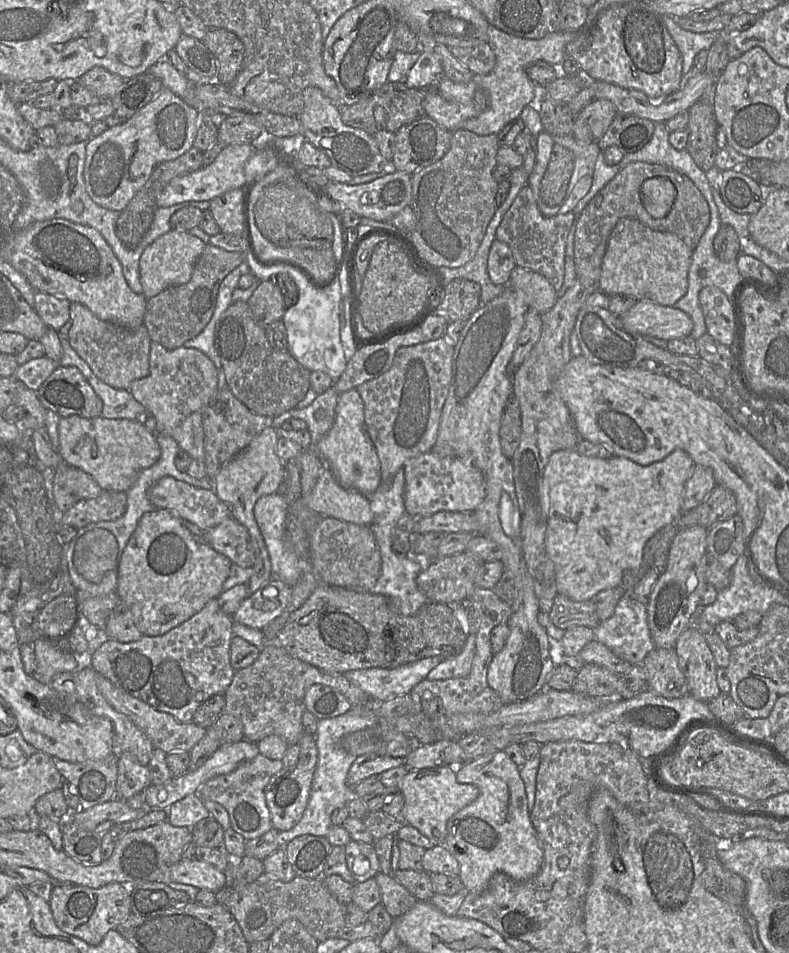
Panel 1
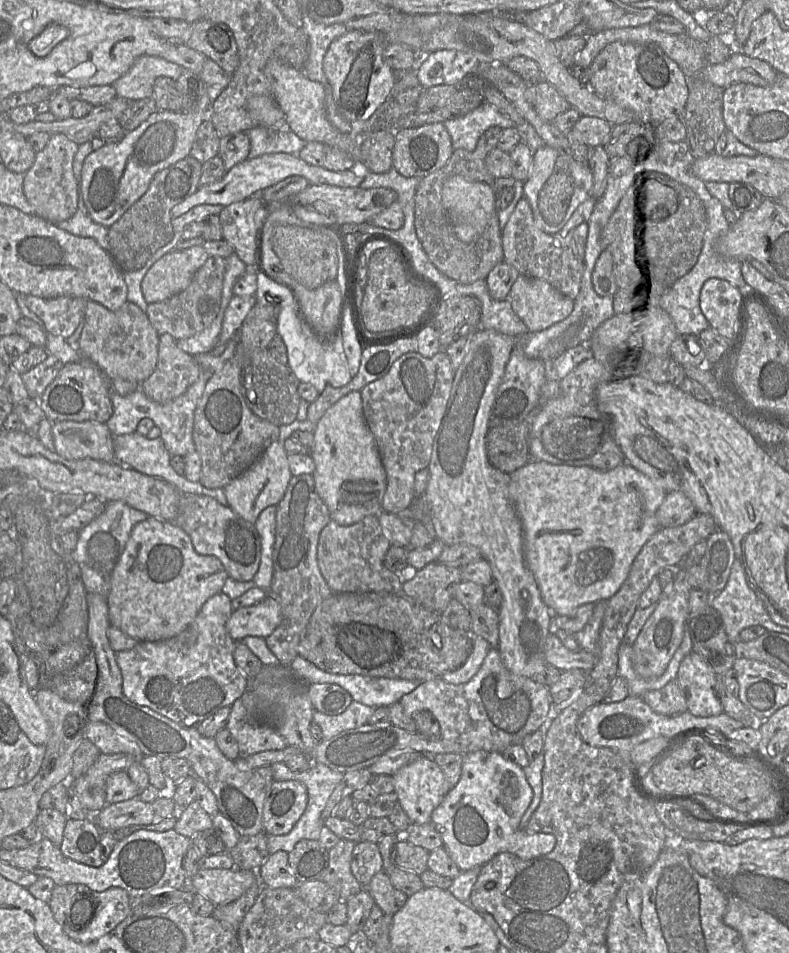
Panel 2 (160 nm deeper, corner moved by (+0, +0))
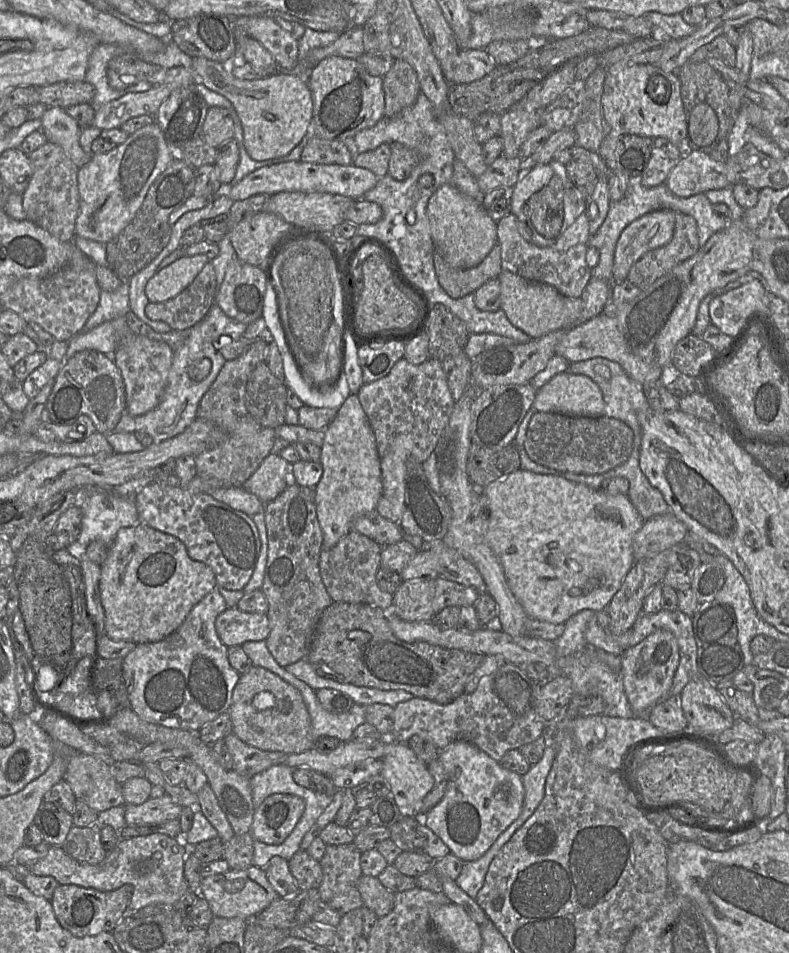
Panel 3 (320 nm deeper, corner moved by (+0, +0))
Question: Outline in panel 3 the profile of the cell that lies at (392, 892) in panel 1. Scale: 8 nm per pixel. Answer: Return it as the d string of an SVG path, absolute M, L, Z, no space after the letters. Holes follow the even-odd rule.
M362 875L357 882L357 889L364 906L378 918L386 916L393 909L395 894L385 888L378 877Z

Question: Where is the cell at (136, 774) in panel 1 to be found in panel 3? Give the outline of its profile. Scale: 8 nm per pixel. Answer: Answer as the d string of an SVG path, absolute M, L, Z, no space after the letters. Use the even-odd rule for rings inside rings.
M73 753L69 759L64 780L69 784L76 800L84 802L97 813L113 807L125 805L122 785L118 784L110 772L110 766L102 760L84 753Z

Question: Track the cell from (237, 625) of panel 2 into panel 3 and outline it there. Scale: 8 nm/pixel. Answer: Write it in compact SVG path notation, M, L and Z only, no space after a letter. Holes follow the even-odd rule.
M237 607L226 609L217 617L215 629L227 648L248 641L266 640L270 633L266 614L242 612Z

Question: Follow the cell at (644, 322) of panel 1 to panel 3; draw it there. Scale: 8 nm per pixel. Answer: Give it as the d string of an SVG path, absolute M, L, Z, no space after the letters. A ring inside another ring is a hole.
M605 309L590 320L567 329L555 348L555 355L562 356L569 363L595 357L609 359L617 362L632 380L642 385L660 380L663 371L661 367L645 363L628 350L624 337L618 328L616 318L611 312L605 311Z

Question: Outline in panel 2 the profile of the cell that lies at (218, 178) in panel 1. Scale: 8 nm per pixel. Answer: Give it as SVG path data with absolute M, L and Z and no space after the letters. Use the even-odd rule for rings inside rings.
M286 153L264 154L253 159L246 159L230 170L226 171L223 178L215 183L202 185L190 197L171 210L173 218L187 213L195 206L202 204L228 206L235 202L257 196L264 189L277 184L290 176L302 176L308 180L309 185L328 184L337 187L359 187L369 170L359 161L351 170L331 171L314 166L303 161L299 156Z

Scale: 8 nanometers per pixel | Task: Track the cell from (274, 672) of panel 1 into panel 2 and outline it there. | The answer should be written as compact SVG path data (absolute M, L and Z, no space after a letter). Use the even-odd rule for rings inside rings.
M240 698L231 705L225 728L237 741L239 756L249 756L268 750L283 750L288 746L285 738L275 727L250 724Z

